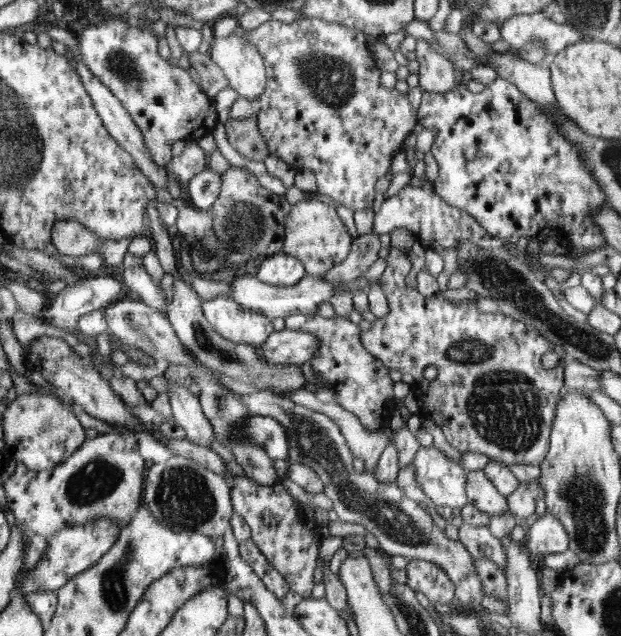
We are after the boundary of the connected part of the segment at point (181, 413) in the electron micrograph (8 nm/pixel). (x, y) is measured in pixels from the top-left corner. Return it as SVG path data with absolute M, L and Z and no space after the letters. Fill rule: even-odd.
M168 381L168 395L173 419L182 426L190 442L202 449L211 448L215 438L212 425L200 406L200 397L190 391L190 387L174 385Z

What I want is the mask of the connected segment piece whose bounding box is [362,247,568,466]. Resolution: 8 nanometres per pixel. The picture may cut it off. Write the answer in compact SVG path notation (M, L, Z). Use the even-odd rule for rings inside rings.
M390 248L390 254L386 258L386 270L379 279L381 283L382 291L388 299L388 308L390 311L382 318L378 318L372 322L372 327L369 330L364 330L362 332L363 344L367 346L367 352L378 358L387 365L388 368L400 371L402 374L410 374L414 377L417 384L423 383L424 388L427 388L427 395L420 394L419 401L422 401L422 413L429 418L434 419L436 426L440 426L442 432L445 434L446 440L457 448L461 452L470 453L480 453L490 457L494 461L498 461L504 464L532 464L534 466L539 465L547 456L548 448L548 436L550 436L550 428L555 420L556 408L558 407L558 400L560 400L560 388L562 388L562 382L564 382L564 370L563 362L568 359L566 351L560 344L556 344L553 341L549 341L547 337L540 336L540 330L536 328L534 324L528 324L526 320L516 320L515 317L506 316L502 312L480 312L476 309L474 302L468 303L468 308L466 306L452 306L446 298L442 298L440 292L438 294L432 295L432 298L424 298L420 296L417 290L408 290L406 288L406 276L412 270L412 264L408 260L405 252L403 250L398 250L396 248ZM551 350L558 354L563 362L560 362L559 366L554 366L554 368L544 368L542 366L542 356ZM433 366L436 368L436 378L434 380L427 380L424 378L424 371L426 368Z

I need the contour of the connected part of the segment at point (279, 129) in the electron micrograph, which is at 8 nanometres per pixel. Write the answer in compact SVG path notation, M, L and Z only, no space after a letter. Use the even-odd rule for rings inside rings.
M306 18L297 19L292 24L286 24L286 22L278 22L271 20L264 25L258 26L255 30L243 31L241 36L246 38L250 44L254 44L259 52L263 55L263 60L266 62L267 71L267 88L263 96L260 96L258 100L249 102L248 98L240 97L230 107L229 118L234 120L246 120L248 118L254 118L260 133L264 139L266 139L266 145L272 155L277 156L280 160L288 163L288 166L293 171L310 171L314 173L317 182L317 190L321 194L331 196L334 200L340 202L341 205L351 208L354 212L356 210L363 210L365 208L373 207L374 200L374 184L380 176L384 176L388 170L390 170L390 162L392 162L392 156L394 156L394 150L404 142L404 138L410 134L410 130L414 128L416 124L416 118L412 114L412 108L410 108L410 102L400 96L396 90L386 90L380 86L380 70L372 54L368 52L366 48L366 34L357 30L347 28L346 25L337 23L328 23L318 18Z

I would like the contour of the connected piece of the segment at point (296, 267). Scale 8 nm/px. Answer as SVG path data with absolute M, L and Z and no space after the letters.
M286 253L268 257L258 268L258 280L282 287L297 284L306 275L302 262Z

